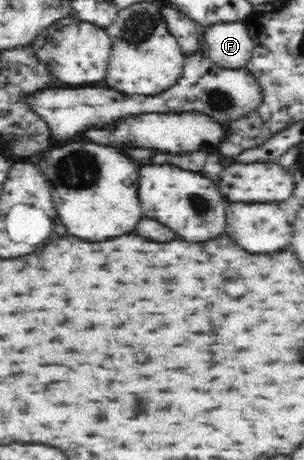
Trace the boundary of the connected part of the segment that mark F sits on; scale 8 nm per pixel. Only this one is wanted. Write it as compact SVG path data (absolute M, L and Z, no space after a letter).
M220 23L204 33L204 53L219 67L246 67L255 48L252 27L246 29L244 23Z

